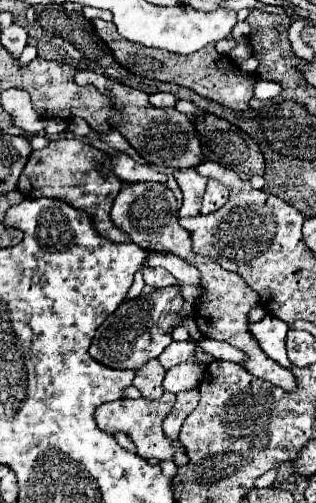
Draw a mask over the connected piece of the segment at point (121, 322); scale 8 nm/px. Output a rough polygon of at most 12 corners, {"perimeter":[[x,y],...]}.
{"perimeter":[[177,286],[125,300],[97,328],[89,354],[107,368],[139,370],[173,342]]}

